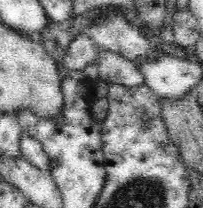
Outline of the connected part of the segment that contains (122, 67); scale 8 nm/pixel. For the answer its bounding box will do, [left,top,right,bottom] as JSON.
[94,49,144,87]

